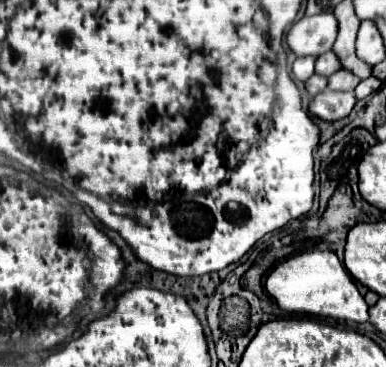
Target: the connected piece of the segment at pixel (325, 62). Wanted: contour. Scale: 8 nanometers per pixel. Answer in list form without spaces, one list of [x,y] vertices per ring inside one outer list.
[[[325,52],[317,58],[315,62],[315,74],[321,74],[321,76],[331,76],[333,72],[337,72],[341,66],[339,66],[339,58],[335,58],[333,52]]]

